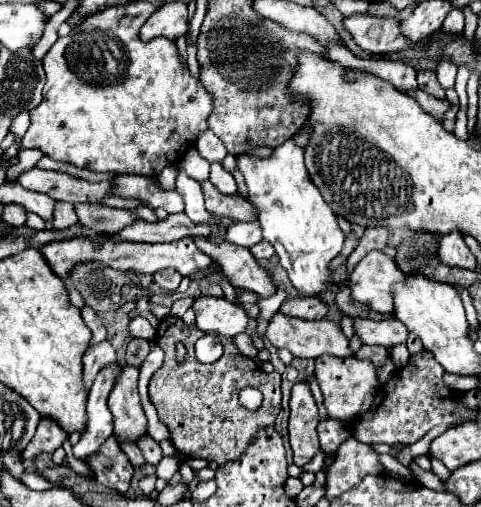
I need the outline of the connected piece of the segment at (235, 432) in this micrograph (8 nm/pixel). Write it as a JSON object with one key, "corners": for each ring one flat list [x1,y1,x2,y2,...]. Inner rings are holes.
{"corners":[[166,316,164,320,160,320,156,336,156,342,166,352,166,358,162,368,156,370,150,378,150,400,158,410,160,420,168,426,172,434,170,440,178,452,186,454,188,458,216,460,218,464,222,464,238,458,260,428,274,426,282,400,278,372,266,374,254,360,240,354,232,338,226,336,220,336,220,342,224,346,220,360,216,360,214,364,202,364,194,354,194,344,204,334,196,326,186,326,178,316],[178,342,186,344,186,362,176,362],[246,386,258,388,262,392,264,400,258,410,246,410,240,404,238,394]]}

